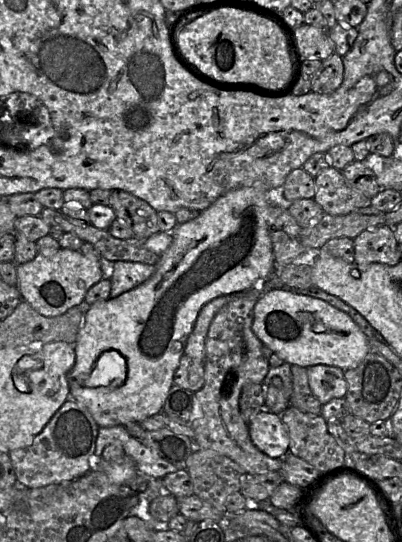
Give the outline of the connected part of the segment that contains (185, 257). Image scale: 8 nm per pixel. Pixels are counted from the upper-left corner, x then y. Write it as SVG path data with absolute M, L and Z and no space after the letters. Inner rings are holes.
M240 187L228 191L219 197L207 209L200 212L199 216L193 220L187 221L182 224L177 224L172 233L173 242L170 247L160 255L158 262L155 265L154 274L144 283L135 287L134 289L122 293L118 297L109 298L107 300L98 301L91 306L85 306L84 321L79 330L77 340L74 344L76 360L73 368L68 373L68 382L70 387L70 398L82 404L92 415L93 419L99 427L113 427L124 426L128 423L140 423L144 419L161 413L166 397L174 385L174 373L179 366L180 359L184 354L184 349L189 335L191 334L200 310L210 301L220 296L235 294L250 290L255 285L268 279L273 274L275 267L275 260L273 254L273 246L270 237L269 224L268 224L268 210L270 206L280 206L288 209L291 202L287 202L282 195L282 187L280 189L271 189L269 191L260 190L253 187ZM108 350L116 350L126 359L127 364L127 377L125 381L116 387L111 386L97 386L89 387L84 385L90 377L90 373L95 365L98 357Z

